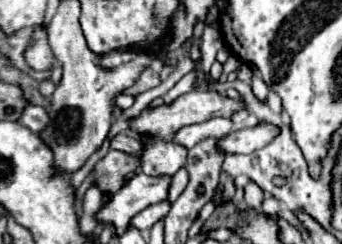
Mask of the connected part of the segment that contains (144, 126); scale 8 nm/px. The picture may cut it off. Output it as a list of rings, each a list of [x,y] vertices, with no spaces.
[[[192,91],[192,93],[178,97],[170,105],[160,105],[156,109],[144,109],[138,119],[132,119],[130,129],[134,133],[152,133],[160,139],[166,139],[172,131],[178,131],[186,125],[202,123],[202,121],[208,121],[210,117],[232,117],[238,109],[244,109],[242,99],[230,99],[224,93],[216,93],[216,91]]]

